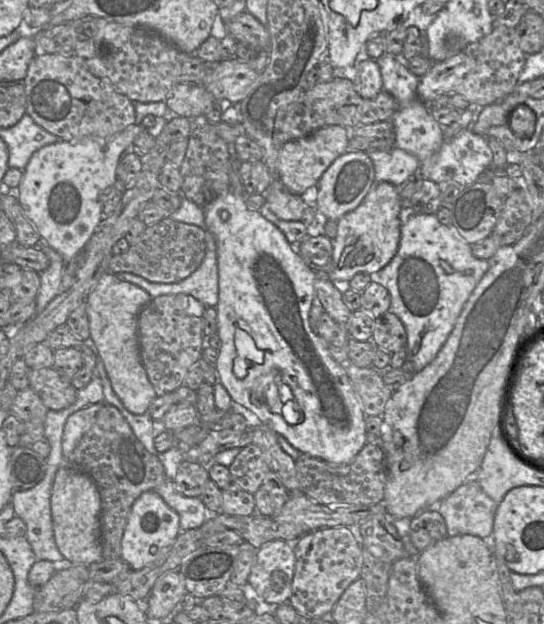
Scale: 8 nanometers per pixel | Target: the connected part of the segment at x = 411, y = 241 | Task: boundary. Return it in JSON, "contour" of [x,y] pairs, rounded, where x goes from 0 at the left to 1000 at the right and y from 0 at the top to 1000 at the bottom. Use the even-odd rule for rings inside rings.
{"contour":[[[763,343],[741,348],[732,401],[721,417],[700,434],[684,439],[682,450],[697,454],[717,473],[715,498],[741,518],[748,535],[750,577],[761,585],[763,595],[779,591],[801,572],[824,543],[835,521],[869,465],[890,439],[908,423],[908,415],[875,413],[866,393],[833,362],[807,356],[801,343]]]}

